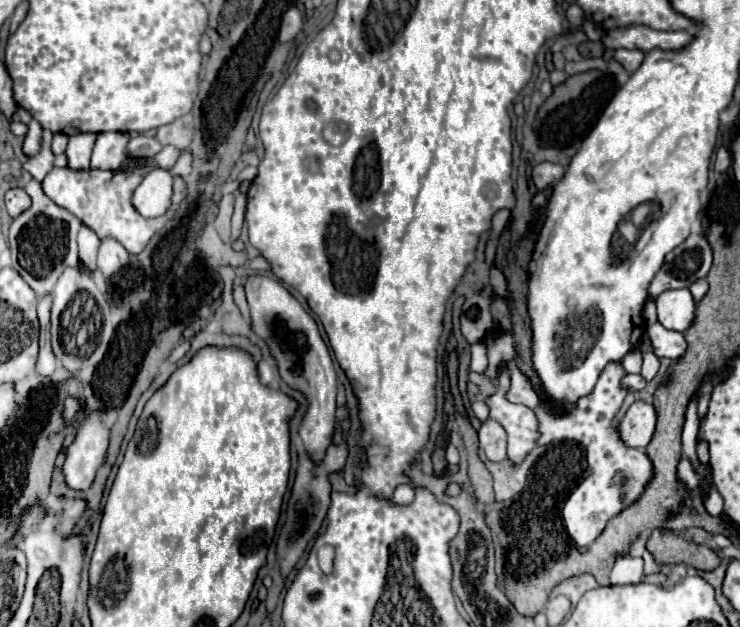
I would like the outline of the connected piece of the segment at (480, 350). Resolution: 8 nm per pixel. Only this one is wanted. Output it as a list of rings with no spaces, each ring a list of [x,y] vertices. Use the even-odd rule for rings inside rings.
[[[478,342],[478,344],[472,344],[470,350],[472,350],[472,364],[470,364],[470,368],[474,372],[482,374],[486,370],[486,346]]]

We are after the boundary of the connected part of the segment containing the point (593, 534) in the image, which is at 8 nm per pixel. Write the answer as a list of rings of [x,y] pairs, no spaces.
[[[514,362],[514,376],[512,376],[508,400],[526,404],[528,408],[534,408],[534,412],[538,412],[538,420],[542,420],[542,440],[538,440],[538,444],[550,444],[552,440],[574,438],[585,446],[586,462],[590,473],[568,496],[568,500],[562,508],[564,526],[578,548],[590,546],[600,536],[600,532],[602,532],[602,528],[605,528],[608,520],[632,505],[641,496],[642,488],[650,480],[652,468],[650,468],[650,460],[648,460],[646,452],[638,450],[638,448],[626,448],[622,444],[618,432],[612,428],[612,416],[620,410],[620,404],[622,404],[624,396],[628,394],[620,386],[622,376],[624,376],[624,370],[620,364],[608,364],[606,370],[602,372],[594,392],[590,396],[578,400],[576,408],[570,414],[558,416],[540,404],[540,398],[532,390],[530,380],[518,370],[518,366]]]

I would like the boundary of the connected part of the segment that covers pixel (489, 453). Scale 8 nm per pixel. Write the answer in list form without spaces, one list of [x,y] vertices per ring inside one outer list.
[[[486,420],[482,424],[478,430],[478,440],[490,462],[502,462],[506,458],[506,432],[500,424],[494,424],[494,420]]]

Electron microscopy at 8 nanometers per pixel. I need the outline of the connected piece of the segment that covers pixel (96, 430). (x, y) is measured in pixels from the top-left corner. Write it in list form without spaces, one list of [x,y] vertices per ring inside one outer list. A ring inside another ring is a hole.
[[[90,412],[66,450],[62,470],[70,488],[86,490],[92,486],[108,450],[108,434],[108,416],[104,412]]]

